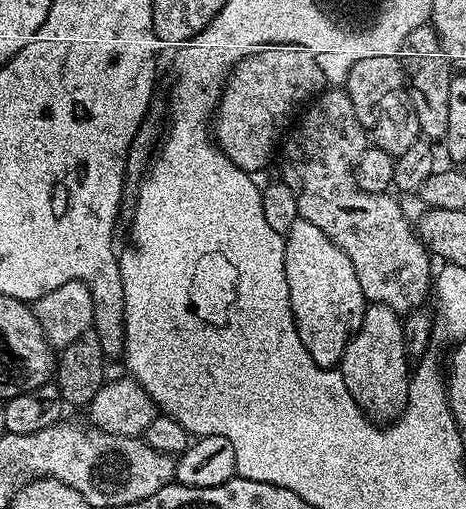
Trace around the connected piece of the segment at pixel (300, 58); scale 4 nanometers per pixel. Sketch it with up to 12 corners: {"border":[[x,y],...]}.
{"border":[[273,42],[238,61],[215,142],[264,168],[327,86],[309,49]]}

